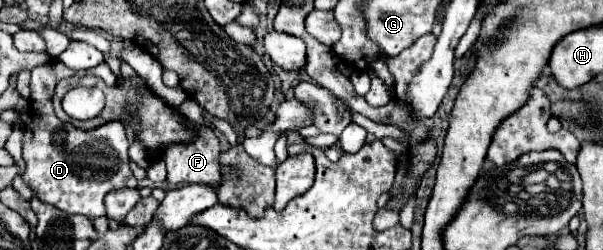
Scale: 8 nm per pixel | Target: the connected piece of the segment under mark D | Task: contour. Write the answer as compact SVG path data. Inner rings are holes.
M52 59L50 63L42 67L32 69L32 81L30 81L30 117L32 123L26 127L24 141L22 141L22 159L26 163L26 171L22 173L22 179L26 185L32 187L34 195L48 205L54 205L66 213L78 213L86 217L100 217L106 215L104 211L104 195L114 189L124 189L124 187L136 187L138 181L132 175L128 167L128 141L124 135L124 125L120 121L108 121L96 129L82 131L76 129L70 123L64 123L56 117L52 99L56 83L66 77L66 65Z

